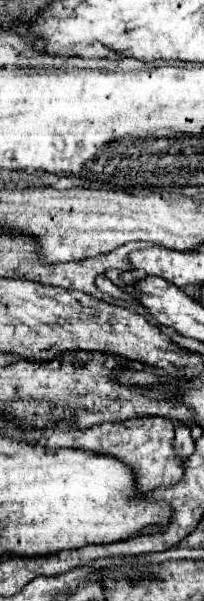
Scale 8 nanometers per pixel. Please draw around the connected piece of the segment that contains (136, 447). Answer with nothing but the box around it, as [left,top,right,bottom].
[47,417,183,497]

